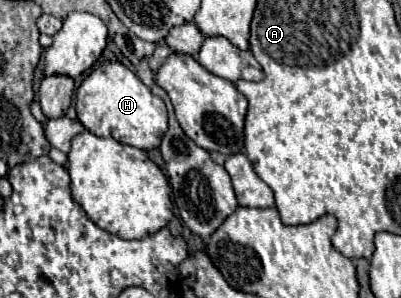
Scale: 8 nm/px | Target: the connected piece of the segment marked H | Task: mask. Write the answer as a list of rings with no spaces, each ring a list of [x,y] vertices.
[[[105,63],[93,69],[77,89],[75,109],[77,119],[91,133],[99,137],[113,137],[143,151],[157,149],[167,131],[167,109],[163,99],[153,95],[151,89],[121,63]]]

